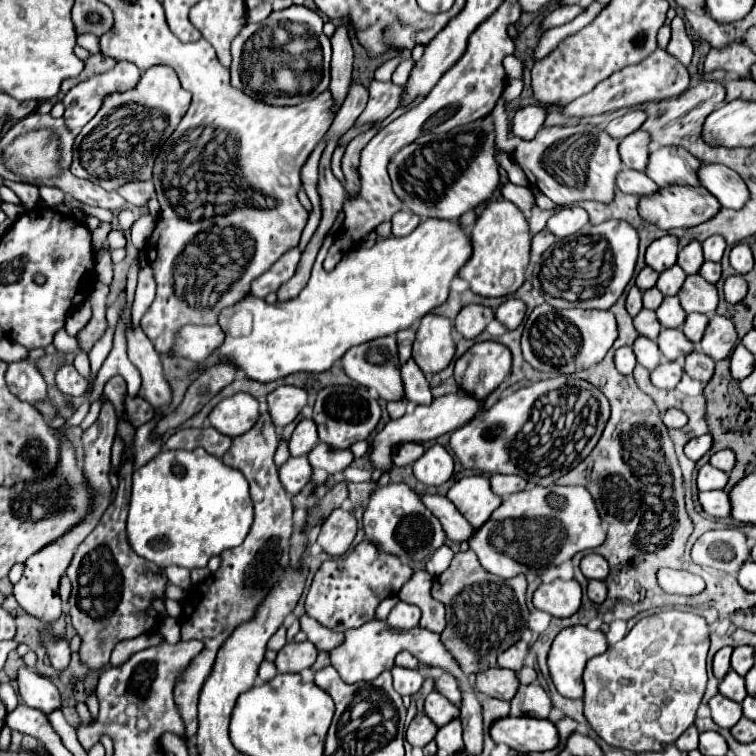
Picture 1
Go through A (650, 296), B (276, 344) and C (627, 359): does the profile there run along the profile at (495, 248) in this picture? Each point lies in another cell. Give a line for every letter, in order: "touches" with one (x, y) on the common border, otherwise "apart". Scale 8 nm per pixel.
A: apart
B: touches (471, 254)
C: apart

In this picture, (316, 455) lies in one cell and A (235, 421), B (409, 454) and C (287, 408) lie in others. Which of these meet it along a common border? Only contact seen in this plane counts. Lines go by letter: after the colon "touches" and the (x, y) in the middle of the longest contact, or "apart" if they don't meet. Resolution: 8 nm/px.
A: apart
B: apart
C: apart

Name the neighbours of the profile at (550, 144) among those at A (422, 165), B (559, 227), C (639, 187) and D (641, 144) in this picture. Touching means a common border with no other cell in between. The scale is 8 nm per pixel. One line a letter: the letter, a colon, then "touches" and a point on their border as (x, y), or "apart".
A: touches (493, 130)
B: touches (567, 205)
C: touches (616, 177)
D: touches (619, 155)

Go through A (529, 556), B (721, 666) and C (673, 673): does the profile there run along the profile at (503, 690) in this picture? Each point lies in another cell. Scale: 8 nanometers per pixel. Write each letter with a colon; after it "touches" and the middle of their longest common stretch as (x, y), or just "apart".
A: apart
B: apart
C: apart

